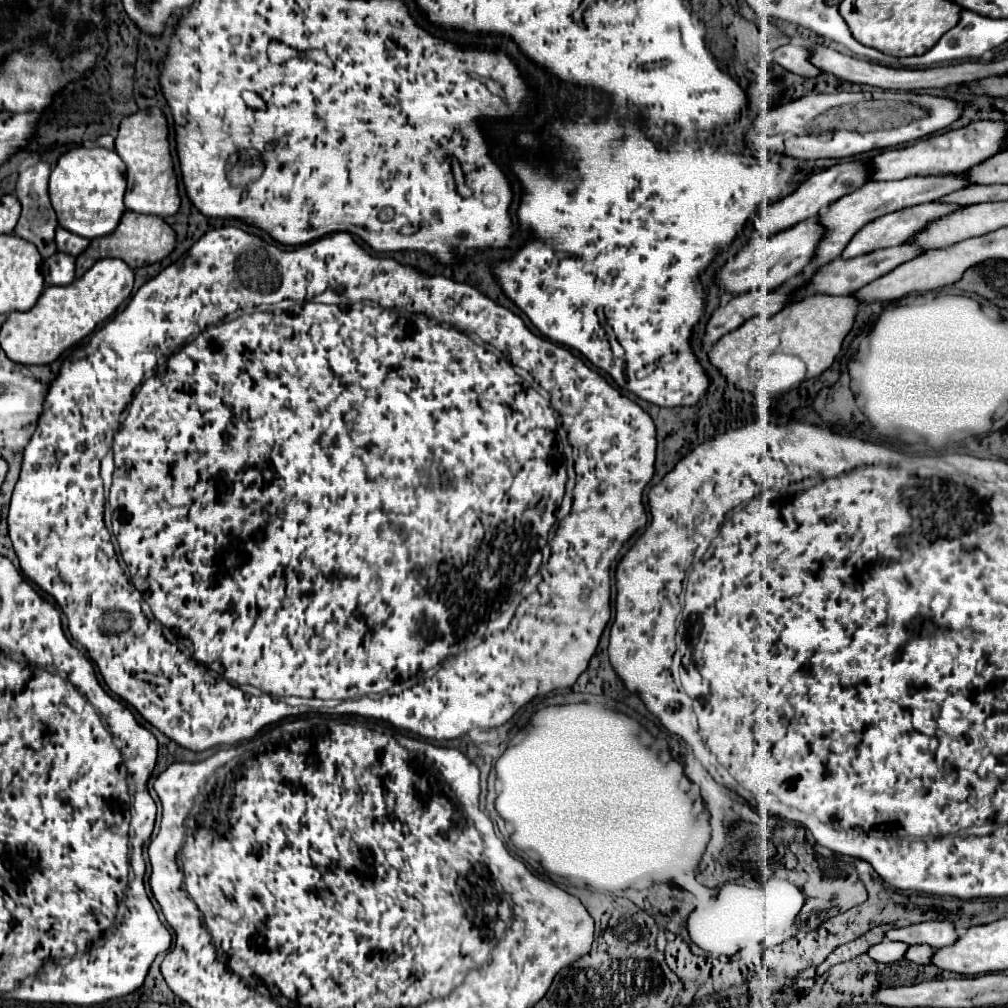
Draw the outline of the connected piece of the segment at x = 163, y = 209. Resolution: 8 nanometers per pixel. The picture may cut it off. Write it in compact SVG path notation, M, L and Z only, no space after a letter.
M160 108L138 110L136 114L122 120L116 136L116 152L128 166L128 188L124 204L128 210L154 216L172 216L180 208L178 178L174 172L174 162L168 142L170 130L168 120Z

